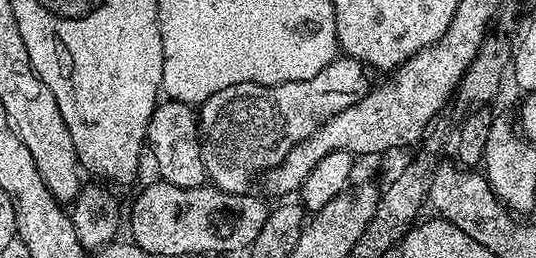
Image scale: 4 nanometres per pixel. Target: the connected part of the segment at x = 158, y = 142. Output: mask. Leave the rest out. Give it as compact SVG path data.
M167 99L159 103L147 126L146 146L152 154L157 174L163 181L176 187L205 185L207 174L200 157L199 119L191 103Z

